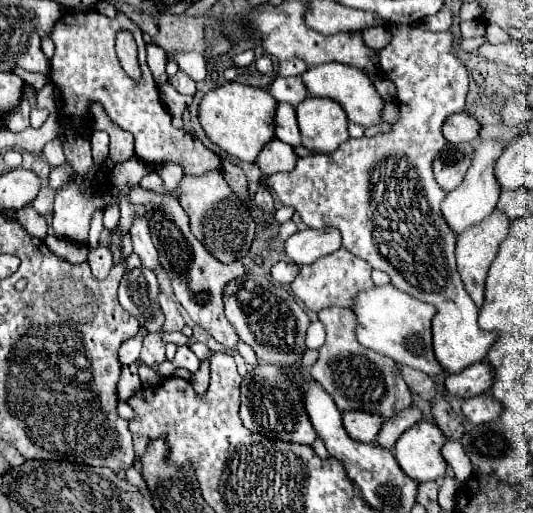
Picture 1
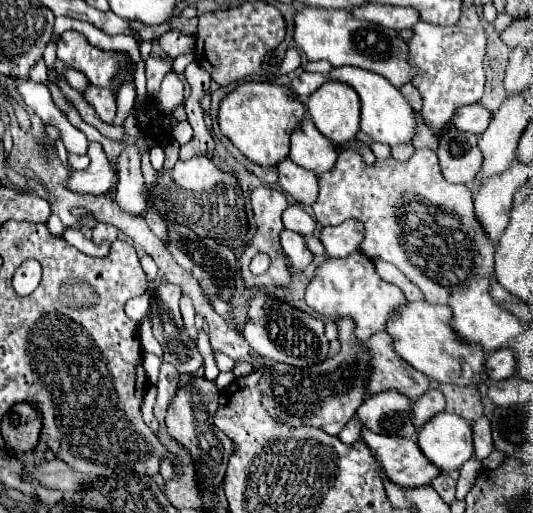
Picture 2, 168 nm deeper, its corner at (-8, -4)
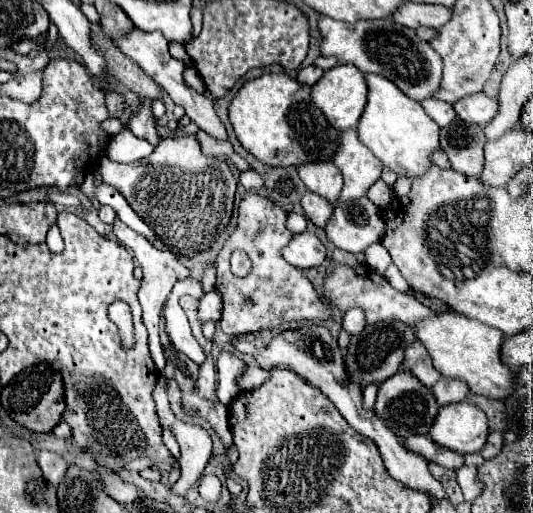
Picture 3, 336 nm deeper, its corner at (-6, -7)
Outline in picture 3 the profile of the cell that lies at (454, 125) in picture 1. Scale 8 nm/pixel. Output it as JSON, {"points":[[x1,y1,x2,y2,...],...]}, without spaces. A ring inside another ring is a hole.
{"points":[[478,93,454,103,454,111,458,119,484,127,498,113,498,101,492,97,486,97,484,93]]}

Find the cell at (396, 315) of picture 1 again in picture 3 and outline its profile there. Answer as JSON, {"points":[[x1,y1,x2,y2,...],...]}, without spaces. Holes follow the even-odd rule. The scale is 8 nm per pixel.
{"points":[[436,313,414,325,414,337,426,347,434,369,442,377,464,381,470,387,470,393,492,399,506,399,516,389,514,371,500,361,500,345,504,337,498,329,464,315]]}

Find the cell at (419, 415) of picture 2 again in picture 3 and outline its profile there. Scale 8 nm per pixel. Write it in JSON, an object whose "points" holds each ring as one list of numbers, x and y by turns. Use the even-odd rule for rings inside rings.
{"points":[[440,379,432,387,432,395,436,397,438,407,444,407,450,403,464,401,468,395,468,387,464,383,458,383,458,379]]}

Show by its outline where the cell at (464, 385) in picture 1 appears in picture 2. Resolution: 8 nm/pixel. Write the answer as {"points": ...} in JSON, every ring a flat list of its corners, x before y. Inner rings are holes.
{"points":[[498,348,486,358,486,372,492,380,506,380,516,374,516,358,512,348]]}

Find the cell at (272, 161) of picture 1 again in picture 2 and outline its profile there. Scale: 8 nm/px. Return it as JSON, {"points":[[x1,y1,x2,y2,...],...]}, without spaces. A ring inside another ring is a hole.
{"points":[[290,158,282,160,276,168,280,174,280,186,286,194,290,194,296,202,306,206,312,206,316,202,318,178,312,172,300,168]]}

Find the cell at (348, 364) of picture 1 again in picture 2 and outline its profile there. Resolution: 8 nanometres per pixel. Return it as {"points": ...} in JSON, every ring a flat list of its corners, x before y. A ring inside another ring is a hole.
{"points":[[376,332,370,340,362,342,372,352,372,376,368,384,368,394,378,394,382,390,394,388,412,400,422,396,428,390,428,376,408,366,408,362,400,360,396,352,392,352,392,338,388,332]]}

